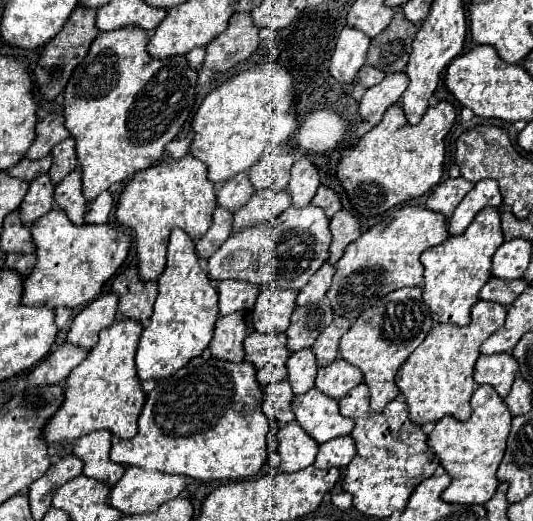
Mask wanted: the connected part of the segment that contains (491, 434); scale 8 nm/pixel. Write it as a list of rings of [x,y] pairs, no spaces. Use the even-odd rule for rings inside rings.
[[[479,385],[471,397],[473,415],[469,421],[455,421],[443,417],[429,433],[429,447],[439,455],[441,465],[451,475],[451,485],[443,491],[443,499],[451,503],[487,503],[497,491],[497,467],[505,455],[505,443],[511,429],[513,415],[491,385]]]

